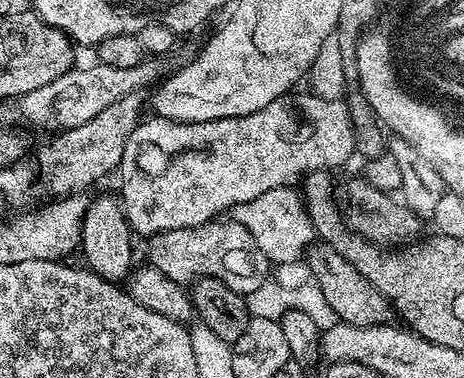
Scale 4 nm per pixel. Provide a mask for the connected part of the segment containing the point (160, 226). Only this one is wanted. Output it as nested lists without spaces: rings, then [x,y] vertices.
[[[305,92],[295,98],[295,93],[283,94],[274,104],[266,104],[258,112],[250,112],[250,116],[238,116],[237,118],[219,118],[218,120],[206,120],[205,122],[174,122],[171,118],[149,117],[150,120],[141,121],[134,128],[133,135],[126,142],[125,151],[122,152],[122,160],[118,167],[120,174],[120,194],[124,215],[128,218],[128,225],[132,227],[137,235],[151,236],[161,234],[174,228],[190,228],[203,222],[213,221],[223,210],[231,211],[238,204],[246,204],[254,200],[254,196],[262,196],[262,192],[270,192],[274,188],[285,184],[295,183],[301,176],[314,170],[335,171],[335,166],[340,166],[348,158],[348,137],[354,134],[354,127],[350,117],[347,101],[326,100],[319,98],[317,94]]]

